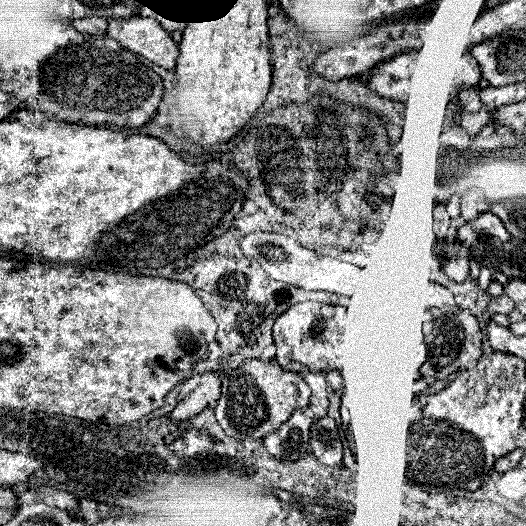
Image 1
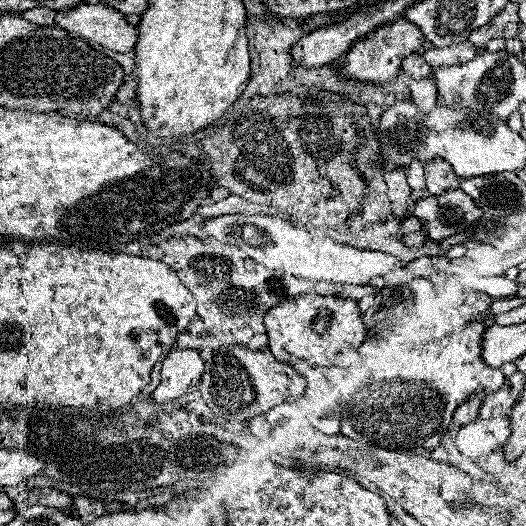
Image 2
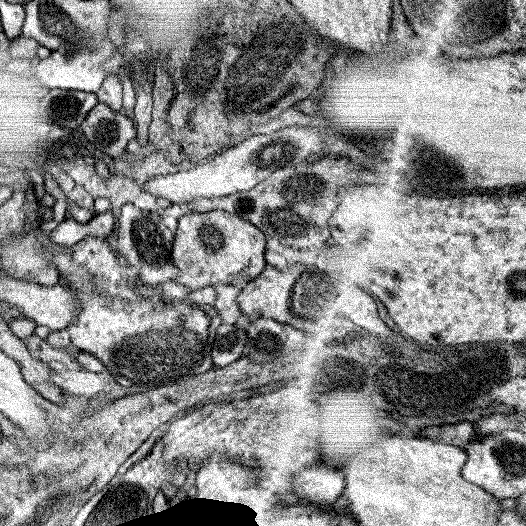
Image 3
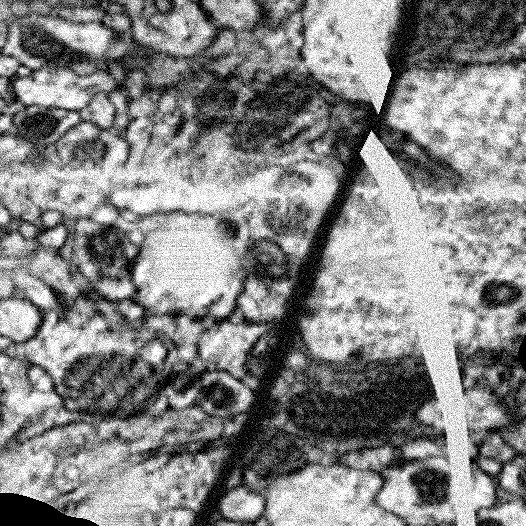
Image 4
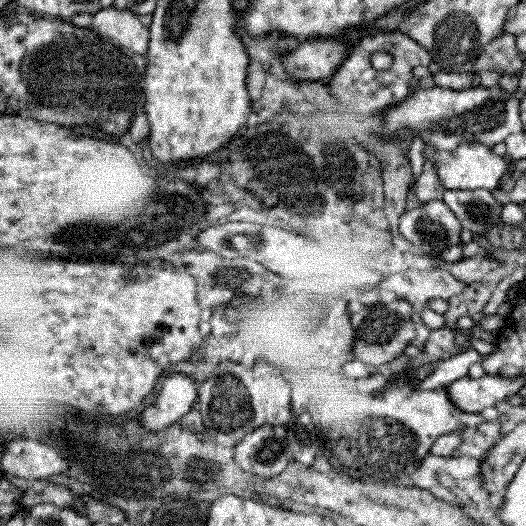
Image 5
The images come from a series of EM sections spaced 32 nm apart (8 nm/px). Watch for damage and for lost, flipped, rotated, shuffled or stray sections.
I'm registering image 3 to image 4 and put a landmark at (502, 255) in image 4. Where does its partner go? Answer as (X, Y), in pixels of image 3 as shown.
(520, 239)

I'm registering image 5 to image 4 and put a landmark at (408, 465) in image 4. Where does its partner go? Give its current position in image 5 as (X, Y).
(70, 512)

